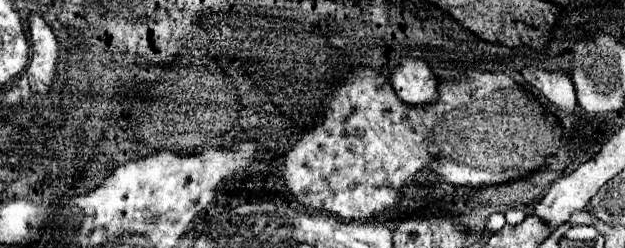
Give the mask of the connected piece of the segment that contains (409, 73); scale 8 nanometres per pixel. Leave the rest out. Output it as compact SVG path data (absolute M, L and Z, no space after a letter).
M403 58L401 66L393 70L393 90L409 106L433 104L439 98L439 94L437 94L437 76L431 72L431 68L423 60L415 60L415 58Z

